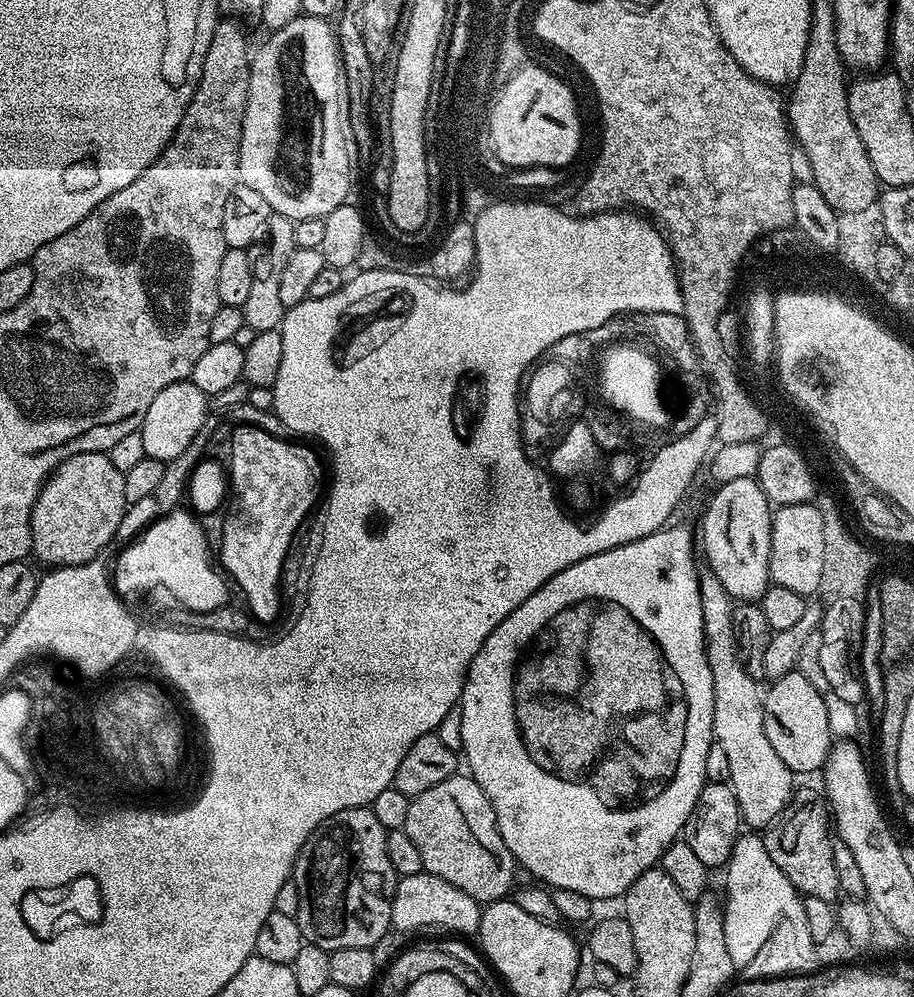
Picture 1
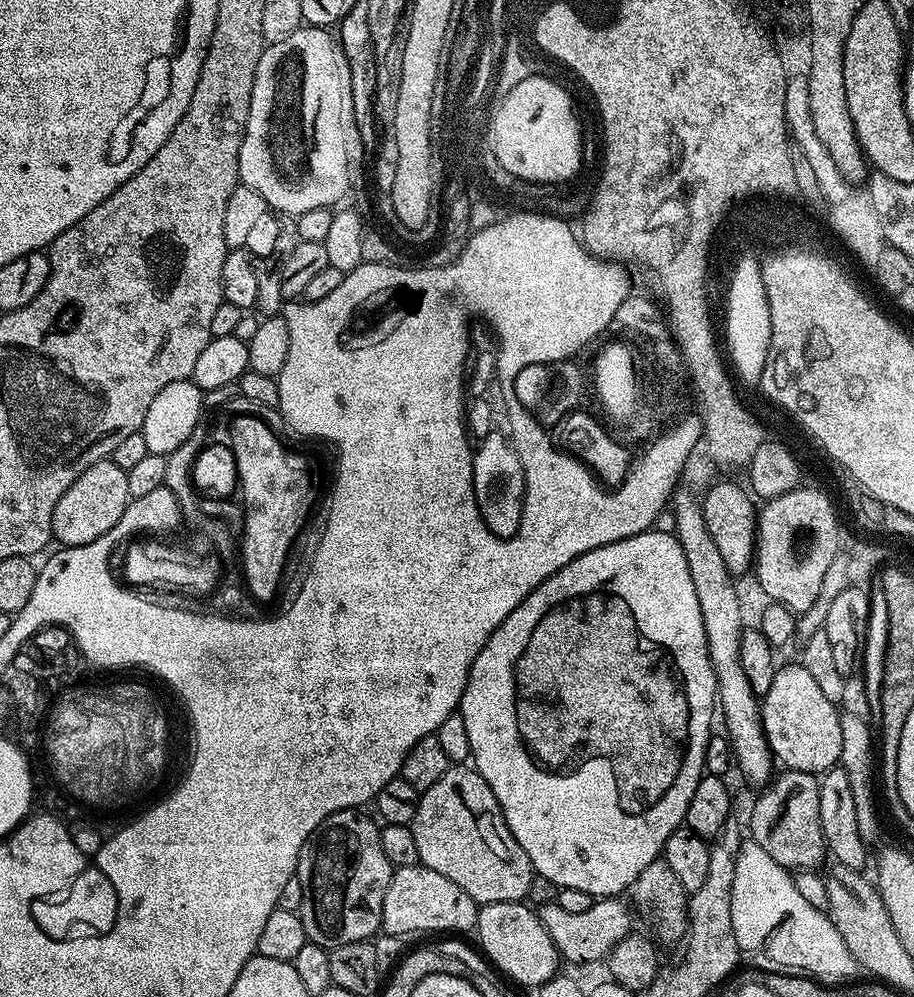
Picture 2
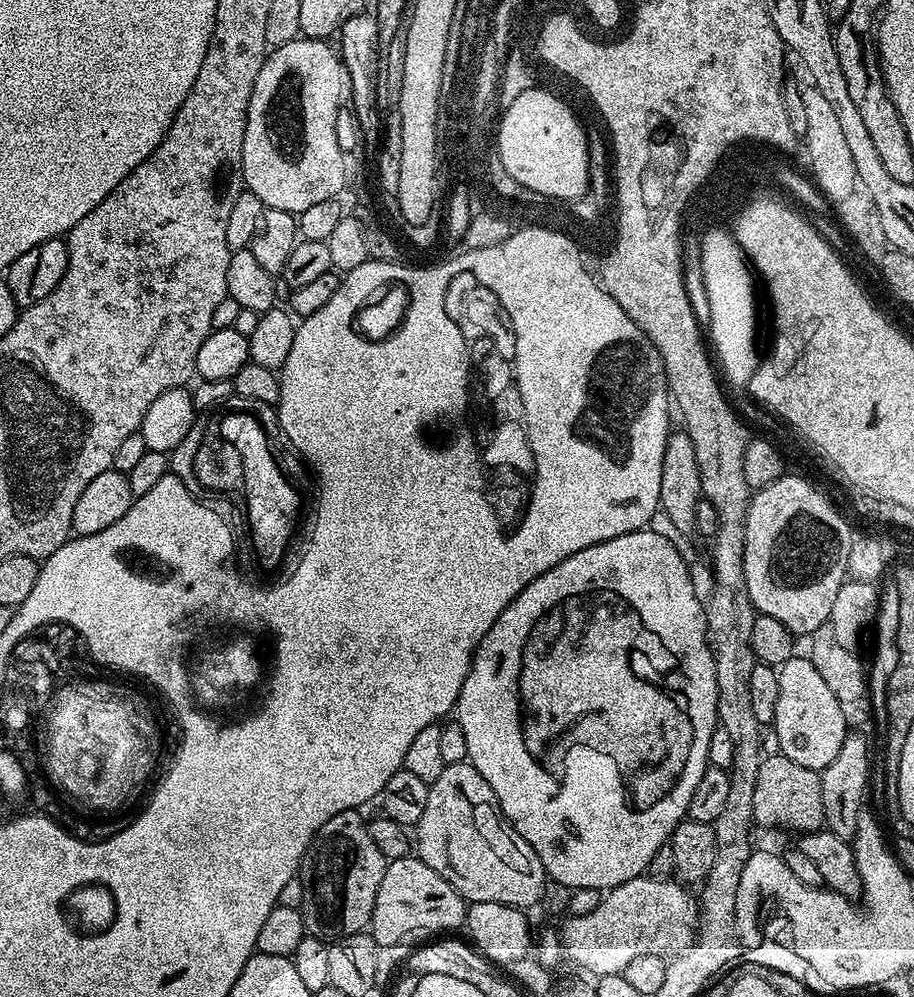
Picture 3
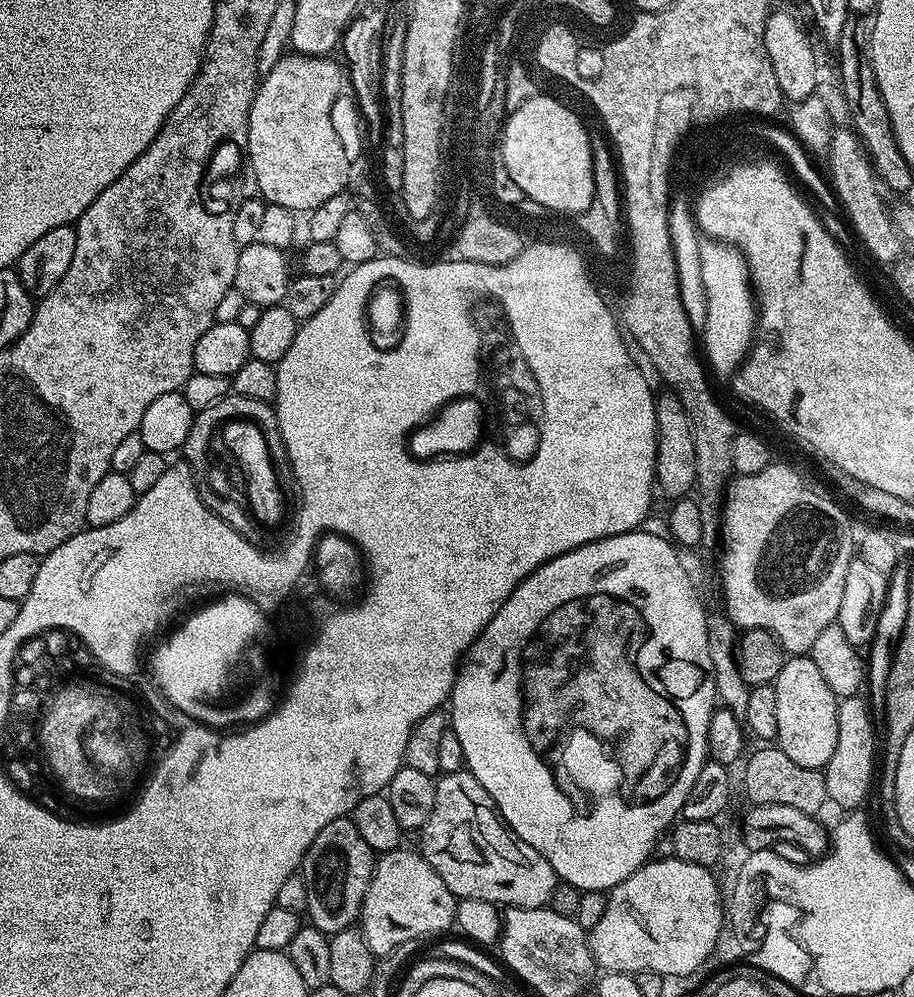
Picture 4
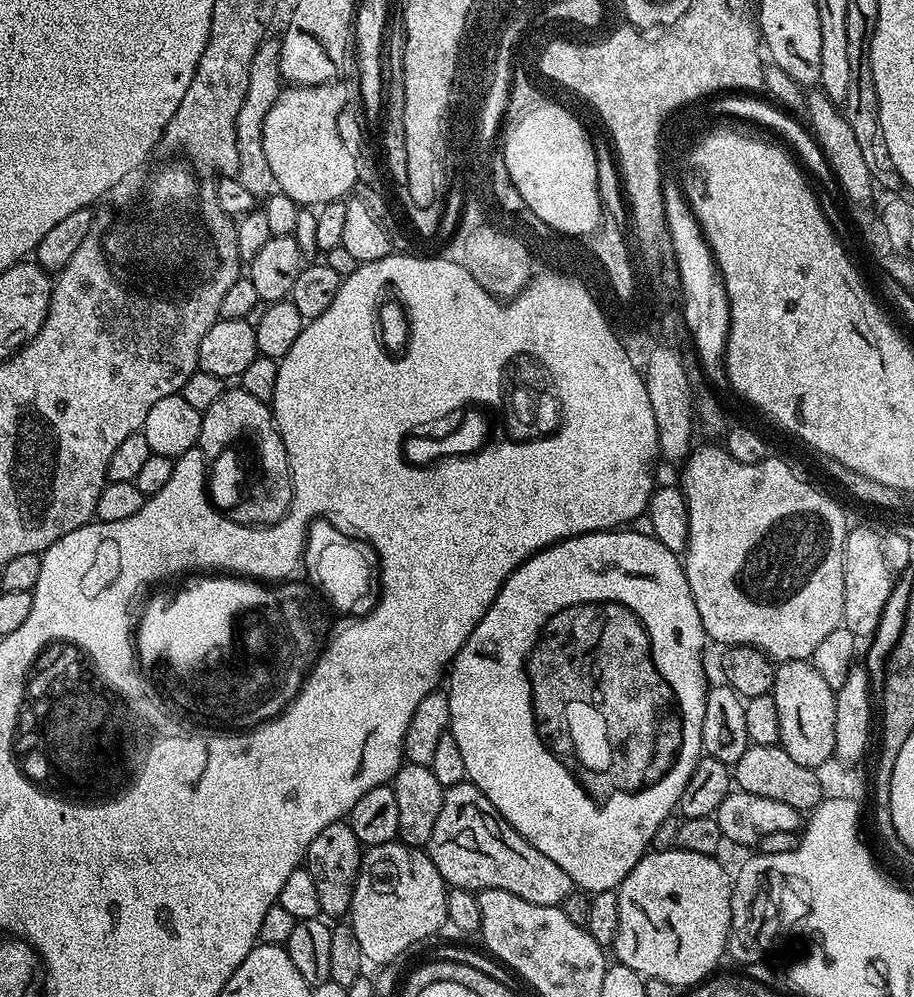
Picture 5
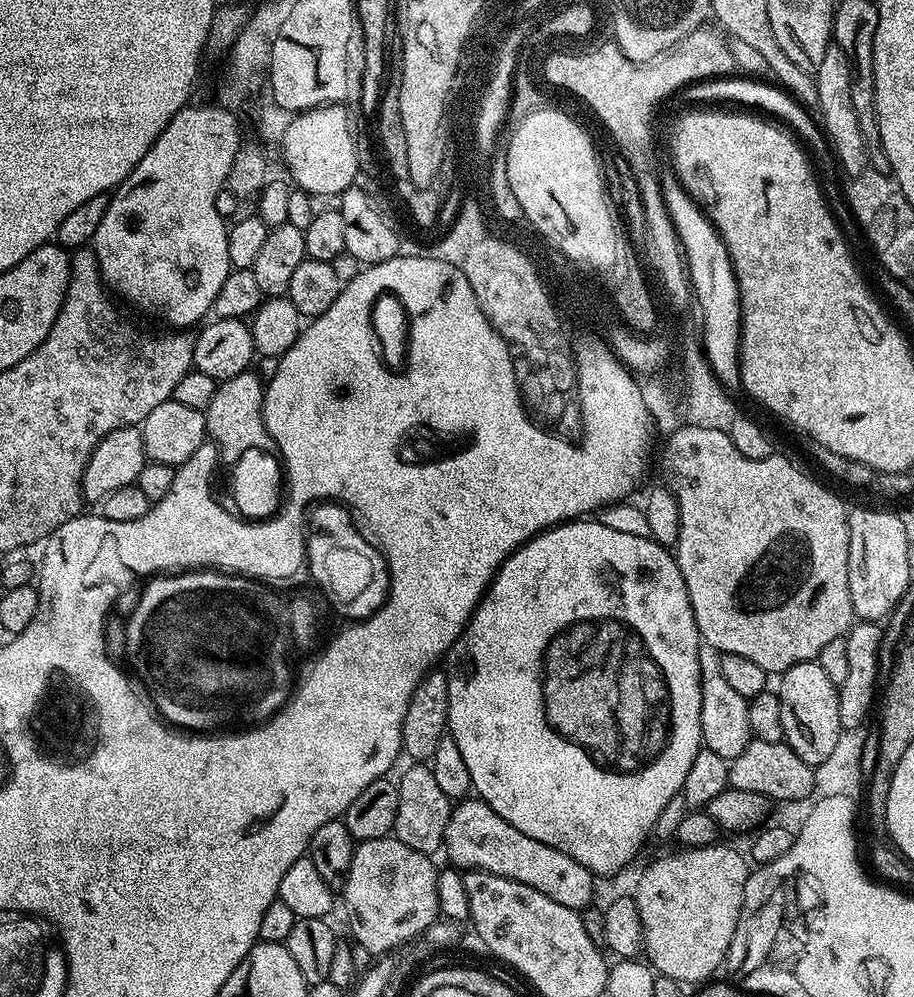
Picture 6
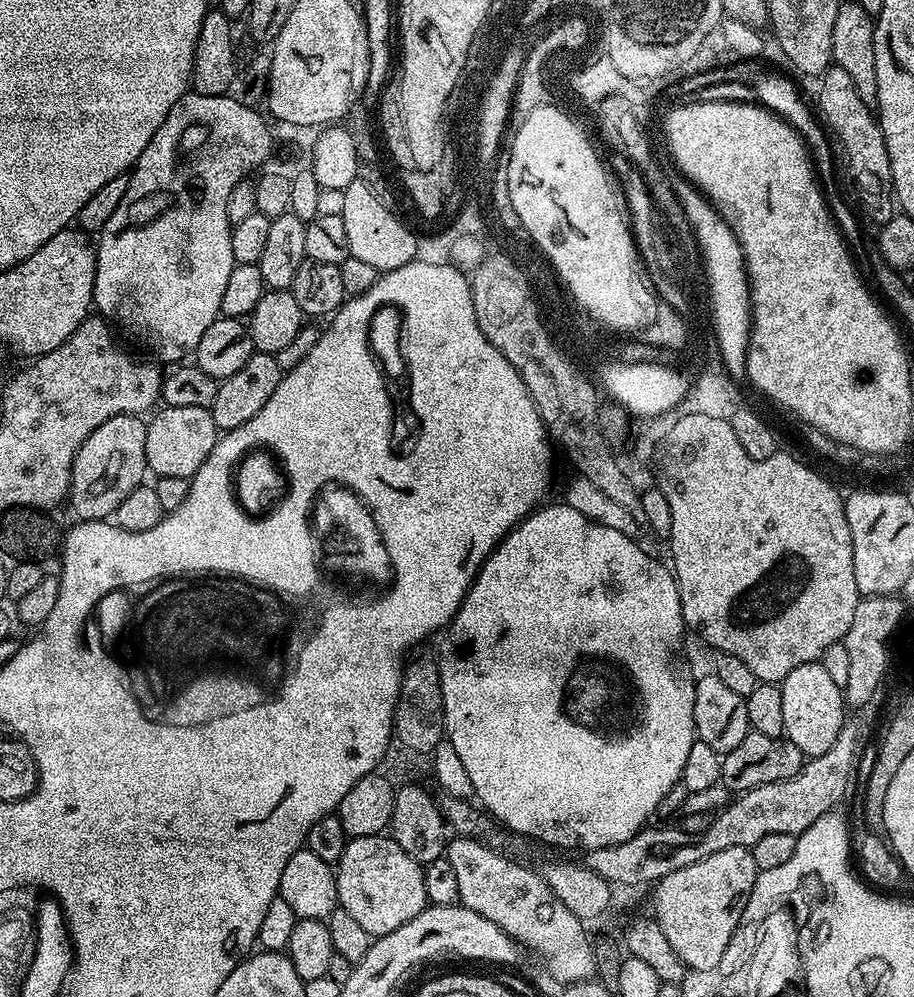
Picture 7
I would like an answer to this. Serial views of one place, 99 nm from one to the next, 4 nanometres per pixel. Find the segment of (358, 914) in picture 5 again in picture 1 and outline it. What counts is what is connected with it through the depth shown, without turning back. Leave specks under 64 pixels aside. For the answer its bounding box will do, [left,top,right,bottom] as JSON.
[392,871,481,934]

